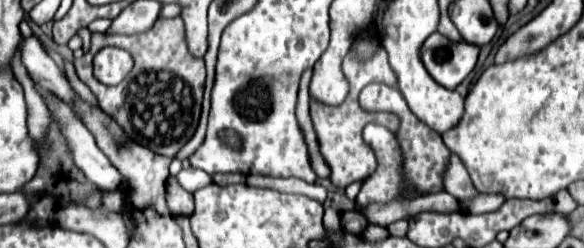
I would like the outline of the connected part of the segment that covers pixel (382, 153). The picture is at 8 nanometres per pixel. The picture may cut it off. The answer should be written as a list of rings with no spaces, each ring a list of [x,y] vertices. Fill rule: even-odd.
[[[368,123],[364,127],[364,141],[376,153],[378,167],[376,173],[372,173],[372,177],[366,177],[366,181],[362,181],[362,189],[356,201],[360,205],[394,201],[400,195],[400,191],[406,189],[400,179],[402,153],[398,141],[392,135],[392,131],[376,123]]]

